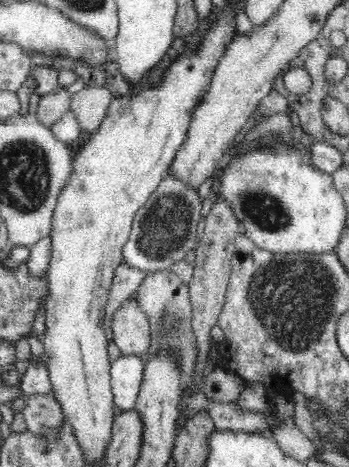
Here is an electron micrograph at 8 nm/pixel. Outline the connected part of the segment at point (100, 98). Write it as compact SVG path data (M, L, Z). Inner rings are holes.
M91 85L73 91L70 112L75 115L80 131L92 133L97 130L105 118L109 102L111 91L104 87Z

